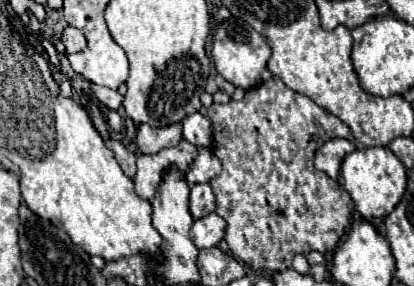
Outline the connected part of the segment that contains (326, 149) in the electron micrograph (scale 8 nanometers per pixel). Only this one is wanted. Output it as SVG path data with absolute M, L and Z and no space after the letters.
M343 138L329 140L317 150L315 168L325 172L333 180L339 180L339 162L343 162L343 154L351 154L351 150L357 150L357 146L349 140Z

